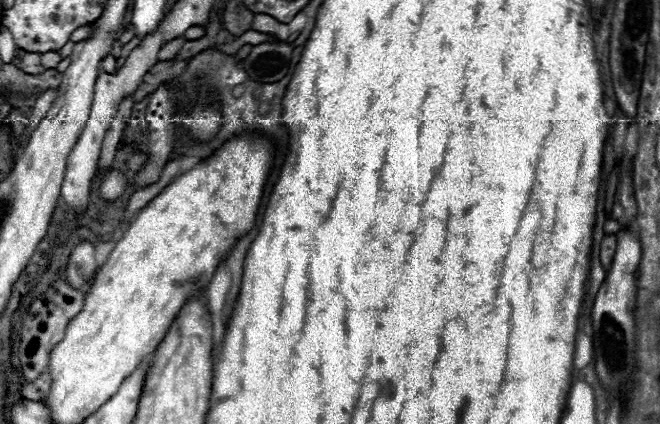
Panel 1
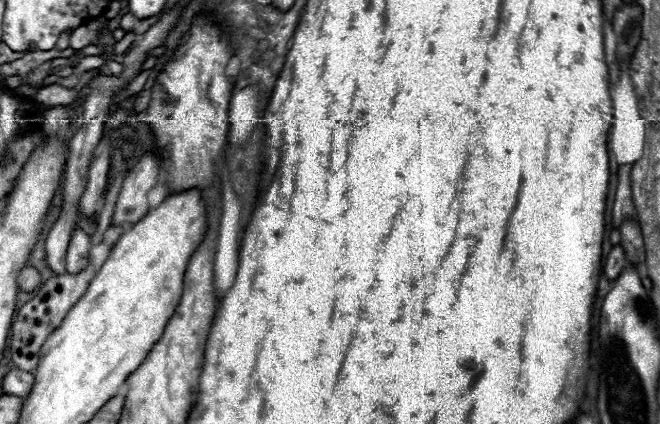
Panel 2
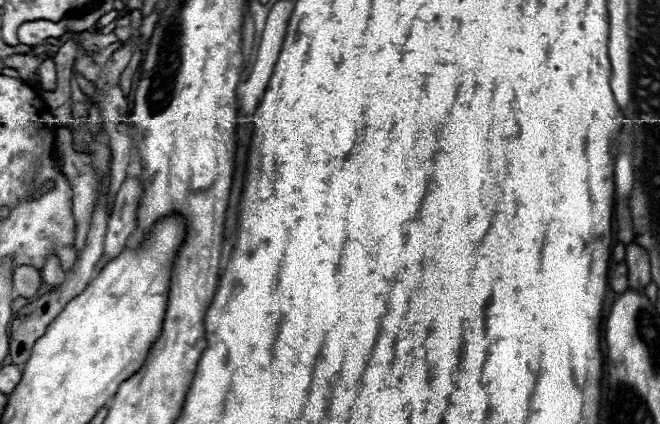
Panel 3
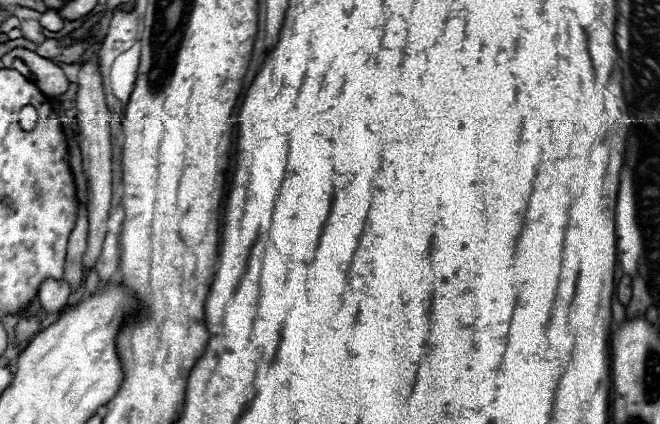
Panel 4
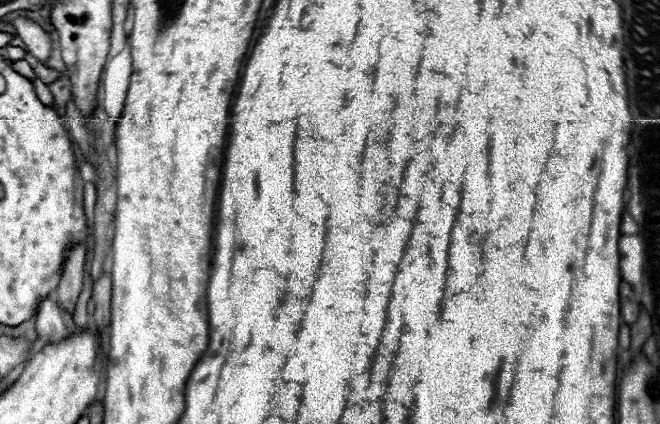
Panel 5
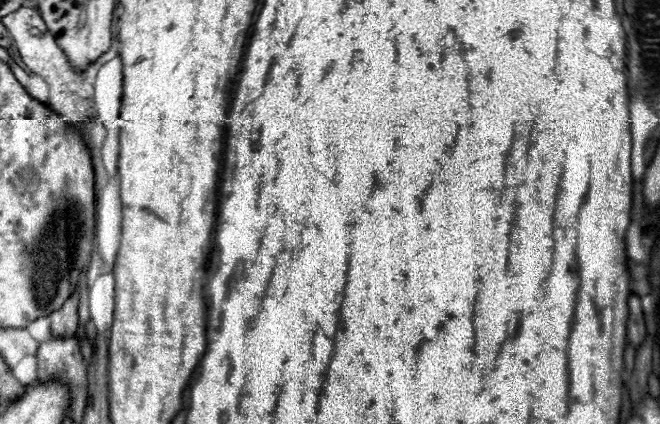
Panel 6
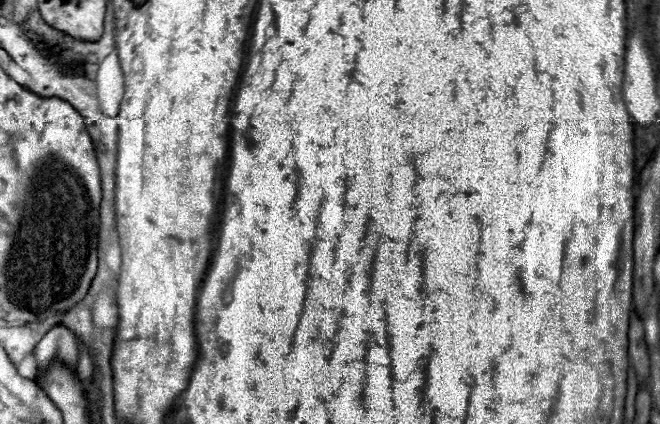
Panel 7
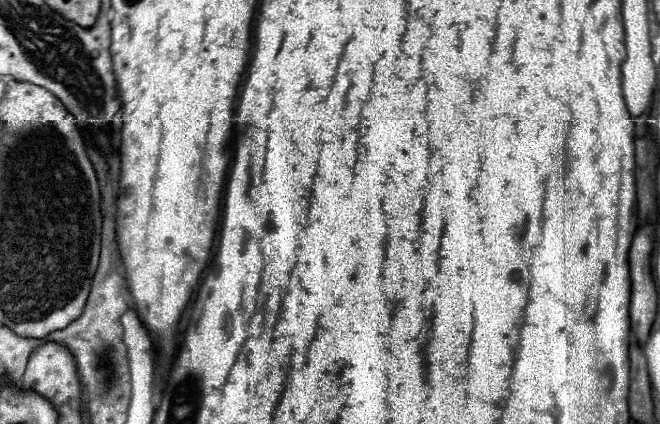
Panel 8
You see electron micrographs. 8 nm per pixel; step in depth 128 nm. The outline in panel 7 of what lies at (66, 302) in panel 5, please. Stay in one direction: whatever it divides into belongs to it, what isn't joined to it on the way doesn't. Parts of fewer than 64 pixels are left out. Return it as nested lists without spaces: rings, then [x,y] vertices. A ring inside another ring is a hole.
[[[54,326],[36,346],[36,358],[38,358],[38,372],[48,364],[48,360],[54,360],[60,356],[60,360],[68,360],[68,364],[76,366],[78,362],[78,348],[76,348],[76,336],[66,326]]]

